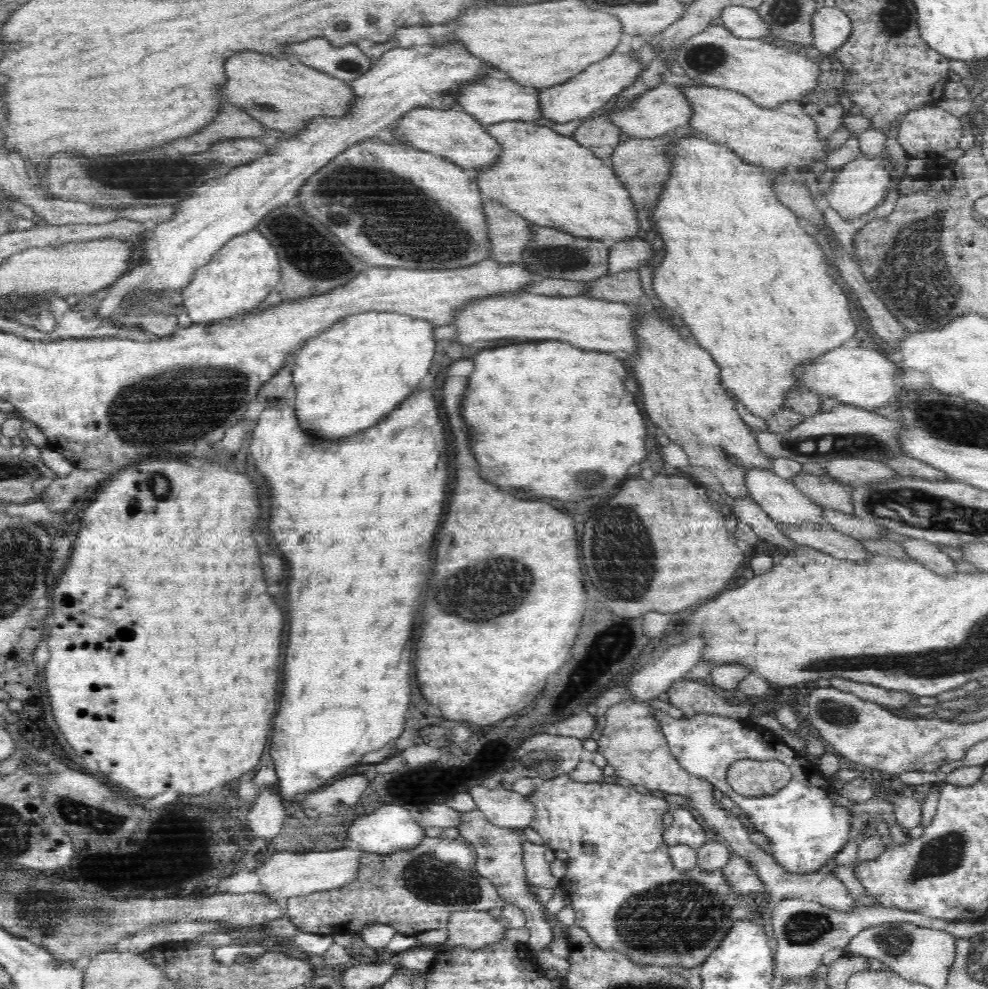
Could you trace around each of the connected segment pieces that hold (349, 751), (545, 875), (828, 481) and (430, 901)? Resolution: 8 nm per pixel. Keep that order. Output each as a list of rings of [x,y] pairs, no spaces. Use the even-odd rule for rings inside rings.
[[[420,392],[412,394],[404,400],[396,410],[388,414],[380,424],[370,426],[354,436],[342,438],[338,442],[330,442],[324,437],[314,437],[306,429],[300,427],[298,417],[294,413],[294,399],[283,396],[266,404],[259,419],[254,422],[252,440],[248,448],[249,458],[254,460],[256,469],[266,479],[270,488],[270,534],[276,540],[284,560],[290,564],[290,582],[288,582],[288,614],[290,614],[290,632],[286,638],[286,654],[284,654],[284,688],[280,698],[280,710],[274,720],[274,734],[270,744],[270,754],[278,772],[278,788],[280,797],[286,801],[299,802],[302,792],[318,790],[340,772],[350,770],[354,764],[362,760],[366,752],[378,751],[386,742],[398,738],[406,726],[406,710],[410,702],[410,638],[414,630],[414,610],[418,606],[420,590],[424,580],[430,574],[430,554],[436,538],[436,530],[442,520],[442,510],[446,504],[446,486],[450,480],[448,474],[448,440],[446,426],[442,422],[440,404],[434,394]]]
[[[524,841],[523,865],[527,882],[542,888],[552,888],[559,886],[560,880],[552,875],[552,869],[549,863],[544,859],[546,846],[538,846],[533,842]]]
[[[801,471],[790,480],[798,487],[798,490],[824,510],[836,510],[849,515],[854,512],[850,488],[830,476],[810,475]]]
[[[424,837],[418,846],[392,854],[366,854],[359,859],[356,880],[343,887],[327,891],[295,896],[287,900],[287,915],[299,931],[319,934],[323,937],[351,932],[366,923],[386,923],[392,925],[398,934],[417,935],[426,930],[447,928],[453,912],[463,910],[485,910],[506,907],[505,899],[500,898],[493,882],[481,876],[476,868],[477,856],[474,849],[459,837],[457,840],[446,837]]]

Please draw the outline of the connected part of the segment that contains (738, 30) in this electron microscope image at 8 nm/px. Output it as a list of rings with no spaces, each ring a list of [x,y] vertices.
[[[730,6],[721,13],[722,26],[732,31],[738,38],[763,39],[770,34],[770,27],[760,17],[757,9]]]

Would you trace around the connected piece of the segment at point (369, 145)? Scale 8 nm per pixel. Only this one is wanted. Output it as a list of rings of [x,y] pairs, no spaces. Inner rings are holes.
[[[369,138],[350,146],[302,185],[298,202],[302,202],[302,206],[314,214],[314,218],[322,218],[322,222],[326,222],[326,226],[330,226],[330,230],[342,238],[342,244],[357,258],[368,262],[370,267],[456,269],[477,265],[492,253],[489,223],[476,172],[408,145],[390,145]]]

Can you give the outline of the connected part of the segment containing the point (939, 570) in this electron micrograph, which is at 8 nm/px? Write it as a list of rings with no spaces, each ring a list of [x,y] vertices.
[[[912,539],[900,542],[910,559],[922,563],[926,568],[940,576],[948,576],[959,572],[956,562],[937,545],[921,539]]]

